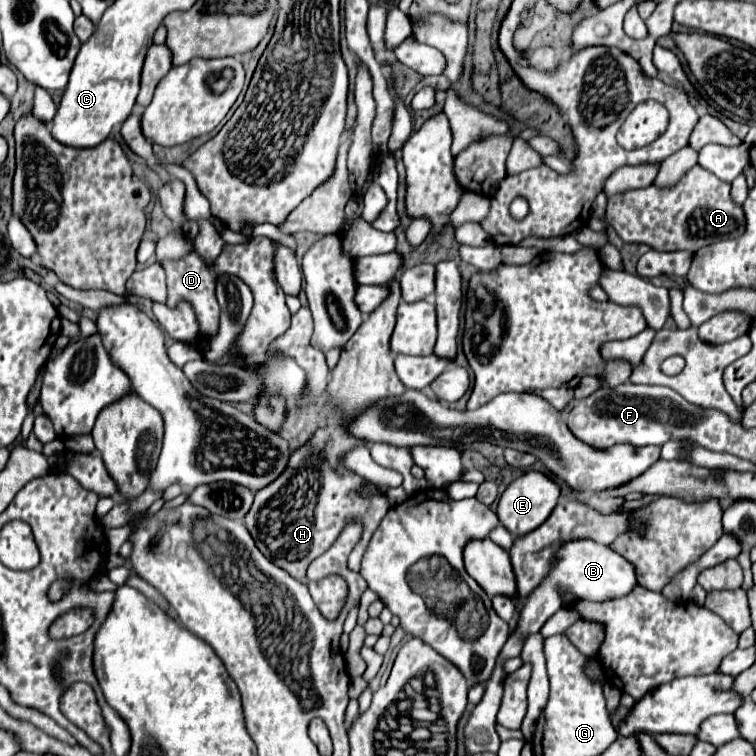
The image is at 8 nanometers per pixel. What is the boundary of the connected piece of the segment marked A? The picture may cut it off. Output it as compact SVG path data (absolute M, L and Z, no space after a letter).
M695 165L675 187L657 189L653 185L609 197L605 217L591 217L587 227L603 231L609 225L625 243L645 243L657 251L691 251L711 243L739 237L745 231L745 215L731 201L731 185Z

